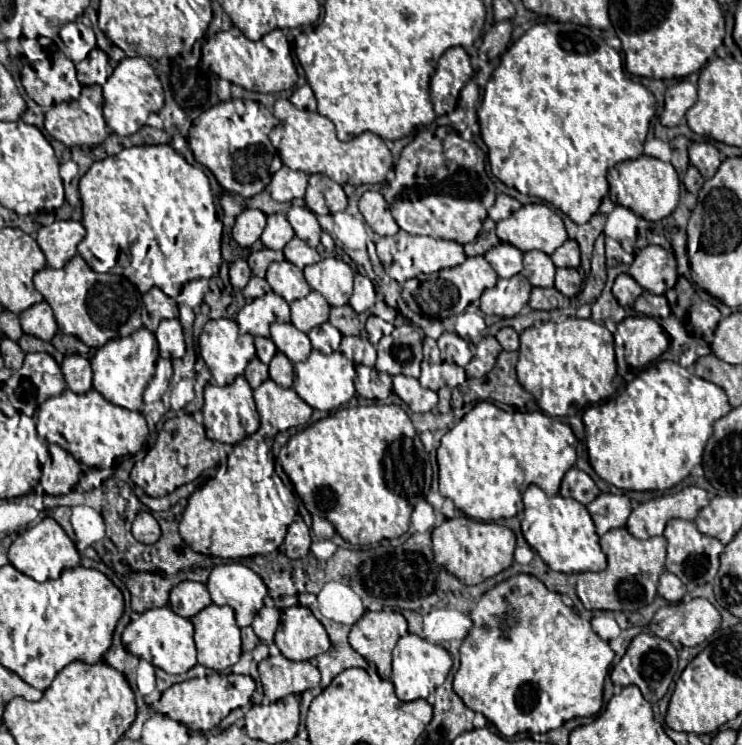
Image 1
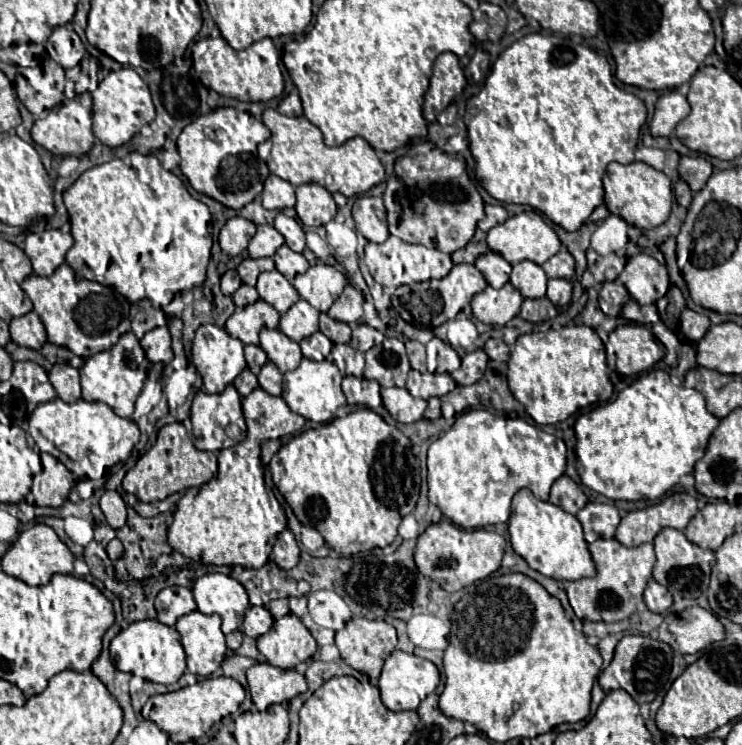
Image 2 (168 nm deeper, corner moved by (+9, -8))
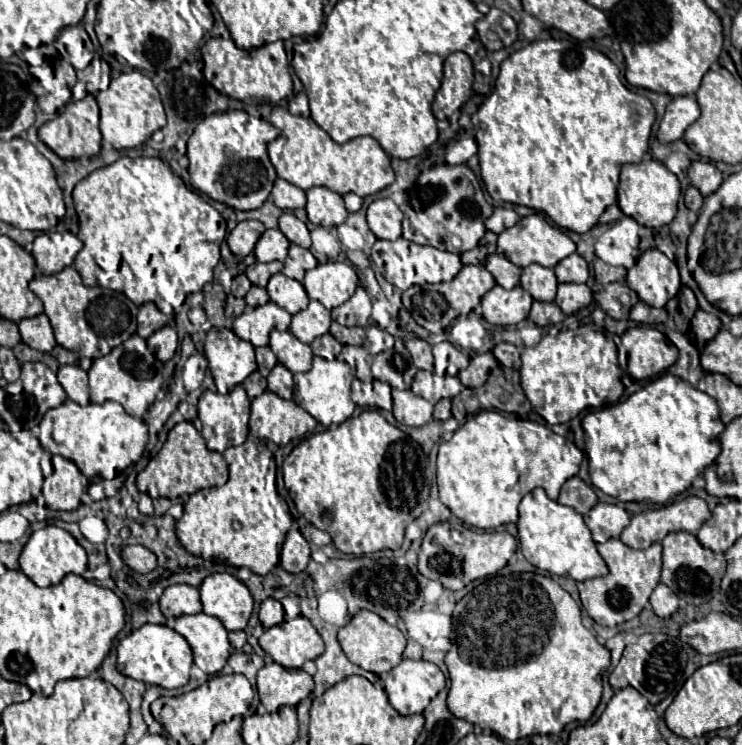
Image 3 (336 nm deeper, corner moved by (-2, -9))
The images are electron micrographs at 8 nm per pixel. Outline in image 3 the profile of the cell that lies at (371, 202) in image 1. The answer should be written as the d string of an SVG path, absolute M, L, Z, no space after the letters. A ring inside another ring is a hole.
M376 199L368 205L368 227L378 239L396 241L402 235L402 213L392 199Z

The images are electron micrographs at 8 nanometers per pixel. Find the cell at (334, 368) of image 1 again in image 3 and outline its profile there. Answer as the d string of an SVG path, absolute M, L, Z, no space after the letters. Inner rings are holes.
M314 357L312 369L308 373L294 373L294 401L306 409L318 423L324 427L340 425L346 421L354 409L356 403L350 399L350 383L354 379L352 369L344 361L326 361L322 357Z

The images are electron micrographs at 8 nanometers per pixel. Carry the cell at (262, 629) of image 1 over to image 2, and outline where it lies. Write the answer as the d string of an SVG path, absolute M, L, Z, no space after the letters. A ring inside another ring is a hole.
M249 606L249 612L245 612L241 630L251 638L259 638L271 626L273 626L273 616L265 606Z

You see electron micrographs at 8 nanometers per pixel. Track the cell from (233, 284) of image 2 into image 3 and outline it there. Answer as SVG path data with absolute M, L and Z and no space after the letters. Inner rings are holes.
M244 273L236 275L234 281L232 281L232 295L234 297L244 297L250 287L252 287L252 283L250 283L250 279Z

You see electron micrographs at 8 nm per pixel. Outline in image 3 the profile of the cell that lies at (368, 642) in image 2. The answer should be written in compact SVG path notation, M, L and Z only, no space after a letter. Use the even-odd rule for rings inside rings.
M372 611L356 613L352 621L338 631L338 641L352 663L376 675L384 675L390 669L394 669L402 661L402 653L406 647L406 637L402 635L402 631L394 625L388 625L382 617L378 617Z

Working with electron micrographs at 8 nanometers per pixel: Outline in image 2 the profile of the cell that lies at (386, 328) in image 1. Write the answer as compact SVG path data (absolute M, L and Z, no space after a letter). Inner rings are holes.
M357 324L353 330L353 336L357 338L357 349L360 352L367 352L374 345L382 344L385 335L367 324Z

